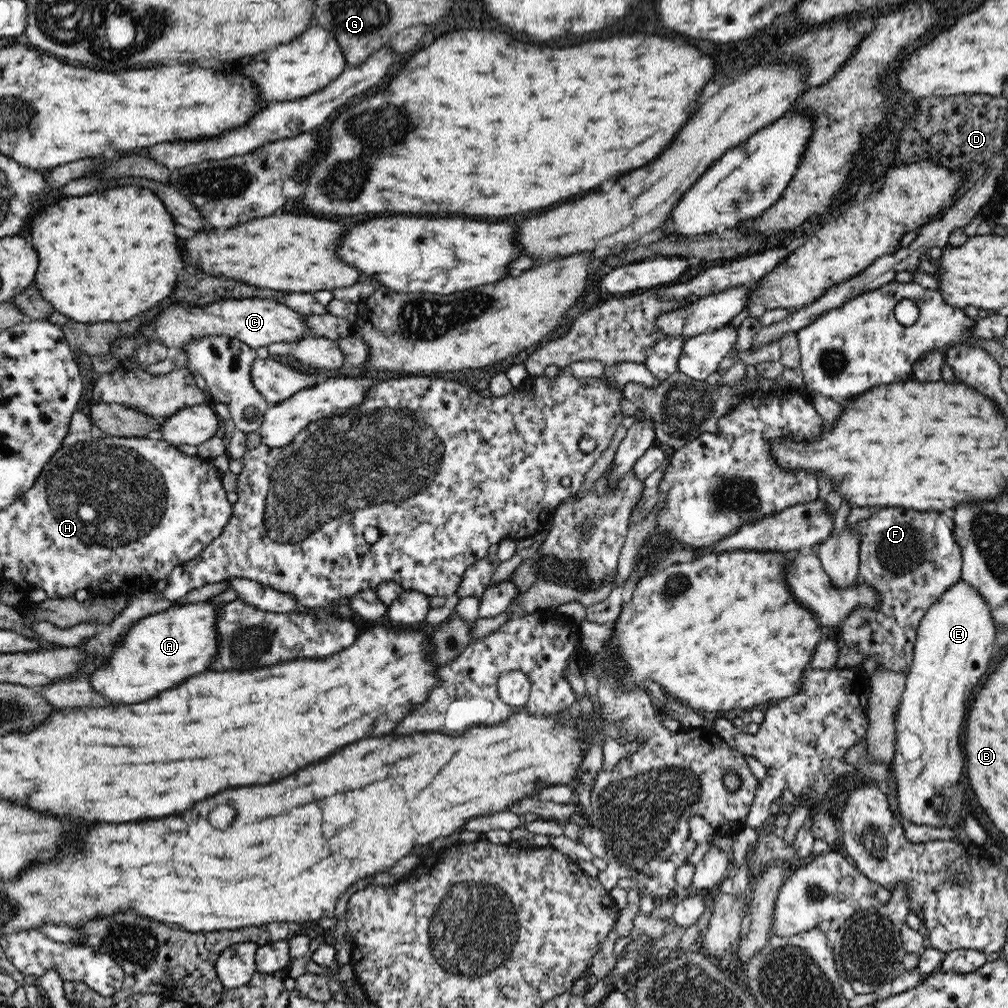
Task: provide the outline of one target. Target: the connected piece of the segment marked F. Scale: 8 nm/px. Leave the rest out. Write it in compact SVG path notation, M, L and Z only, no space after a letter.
M881 507L875 508L871 517L848 527L860 533L860 564L856 581L872 585L876 591L880 591L880 602L876 610L863 610L859 606L854 608L854 612L842 622L838 639L846 647L860 647L858 651L864 655L864 659L874 659L876 669L906 672L912 664L916 632L922 617L944 592L963 580L962 552L953 533L954 519L950 517L950 512Z

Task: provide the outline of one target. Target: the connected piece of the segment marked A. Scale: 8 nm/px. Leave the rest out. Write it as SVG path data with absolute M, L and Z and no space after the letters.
M192 601L188 604L170 605L162 612L156 612L138 620L130 625L118 638L118 643L110 654L104 657L104 662L95 666L94 672L90 674L90 684L93 690L114 702L124 704L136 704L144 702L148 698L158 696L160 692L166 692L170 688L177 688L186 682L188 678L197 676L200 672L206 672L214 658L218 656L218 631L216 631L216 616L218 610L222 610L220 602Z

